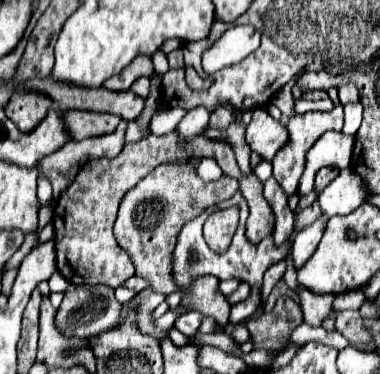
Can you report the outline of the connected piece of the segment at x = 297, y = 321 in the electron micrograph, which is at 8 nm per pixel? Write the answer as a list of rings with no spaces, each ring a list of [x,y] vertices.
[[[280,296],[270,312],[264,312],[258,320],[250,320],[246,328],[252,334],[254,348],[280,348],[290,340],[294,328],[302,324],[302,308],[288,296]]]

